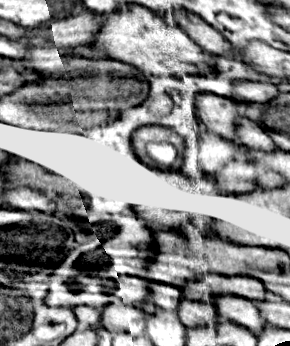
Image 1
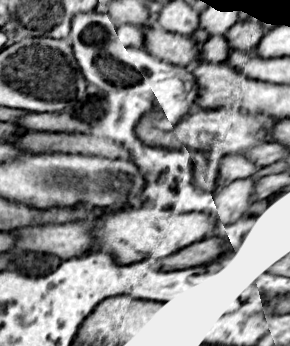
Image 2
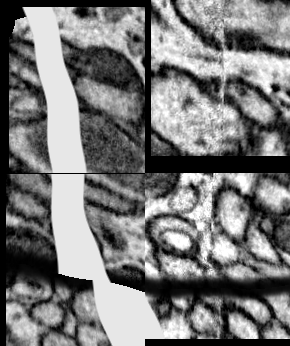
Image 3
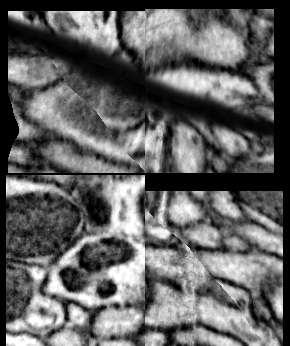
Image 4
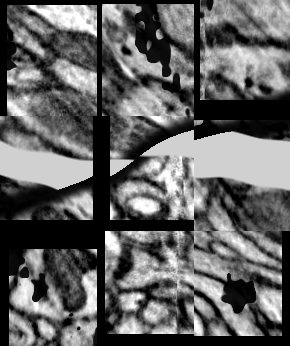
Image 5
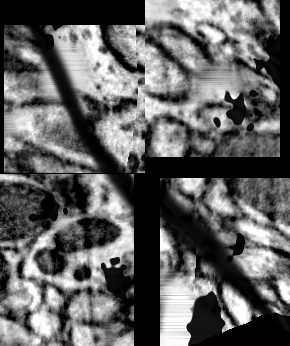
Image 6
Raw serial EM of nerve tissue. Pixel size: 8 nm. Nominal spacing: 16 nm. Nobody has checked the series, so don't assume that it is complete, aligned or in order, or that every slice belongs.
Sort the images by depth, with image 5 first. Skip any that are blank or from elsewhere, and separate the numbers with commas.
5, 3, 1, 4, 6, 2

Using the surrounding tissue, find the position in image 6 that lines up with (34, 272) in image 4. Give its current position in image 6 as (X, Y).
(9, 256)

